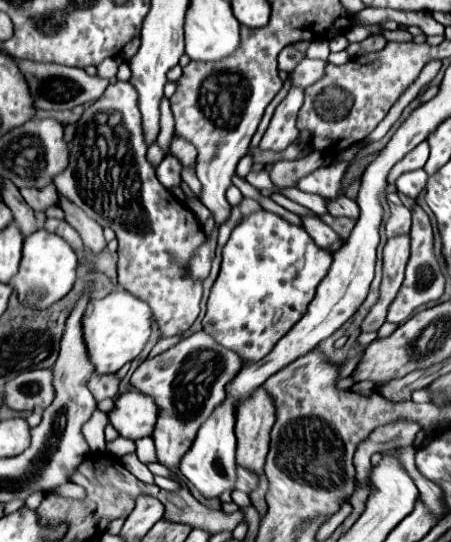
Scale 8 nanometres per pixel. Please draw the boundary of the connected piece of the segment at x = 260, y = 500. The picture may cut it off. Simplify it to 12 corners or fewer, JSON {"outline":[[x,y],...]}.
{"outline":[[262,473],[258,489],[250,493],[252,505],[262,519],[268,513],[266,503],[270,481]]}

